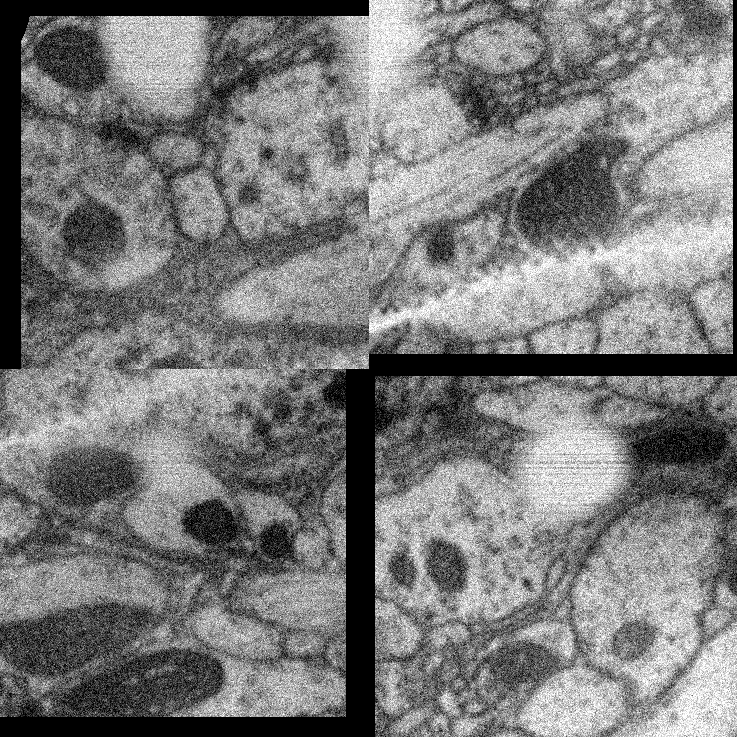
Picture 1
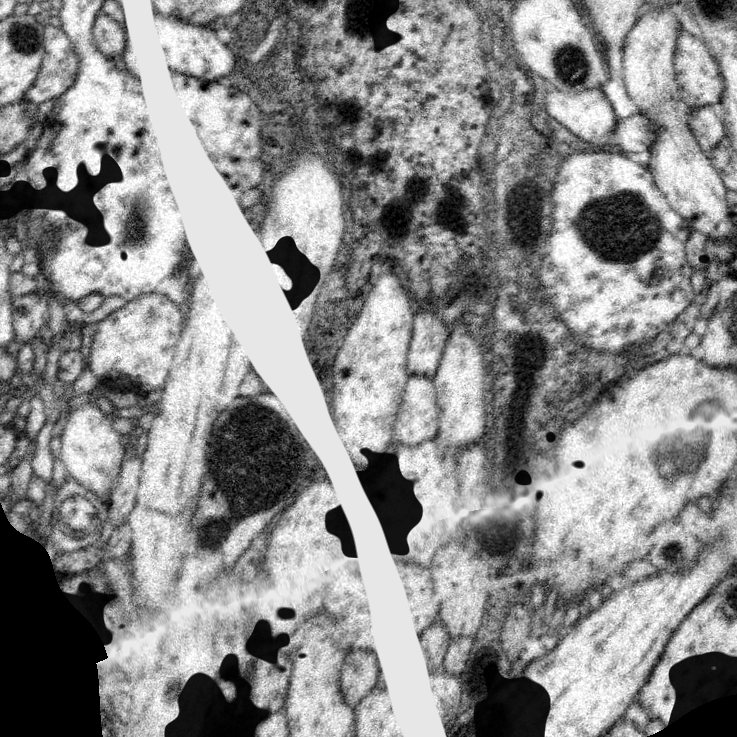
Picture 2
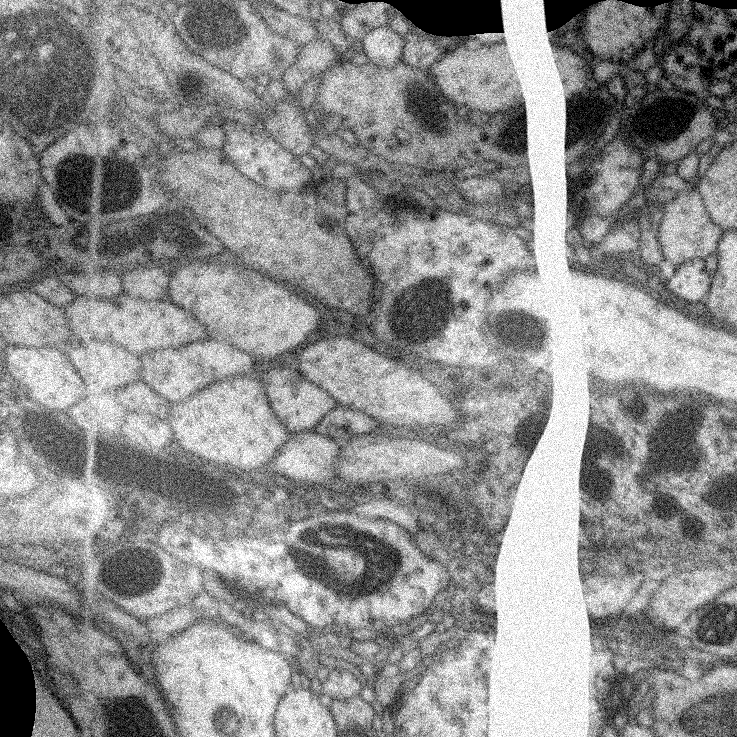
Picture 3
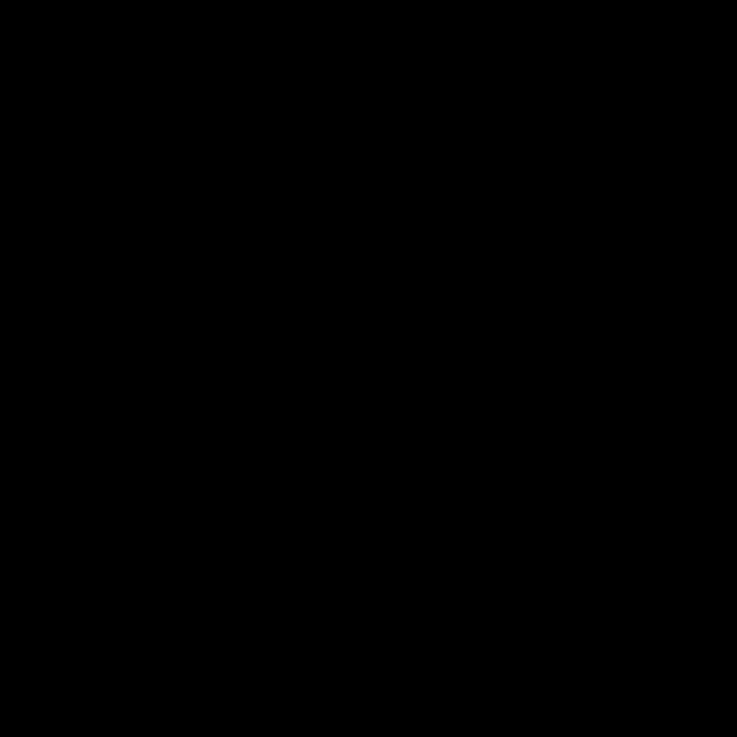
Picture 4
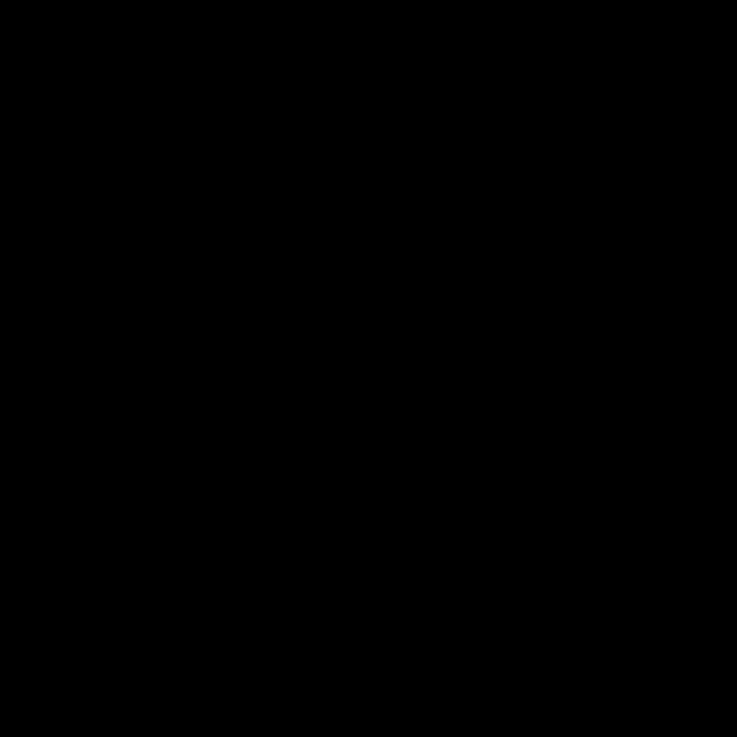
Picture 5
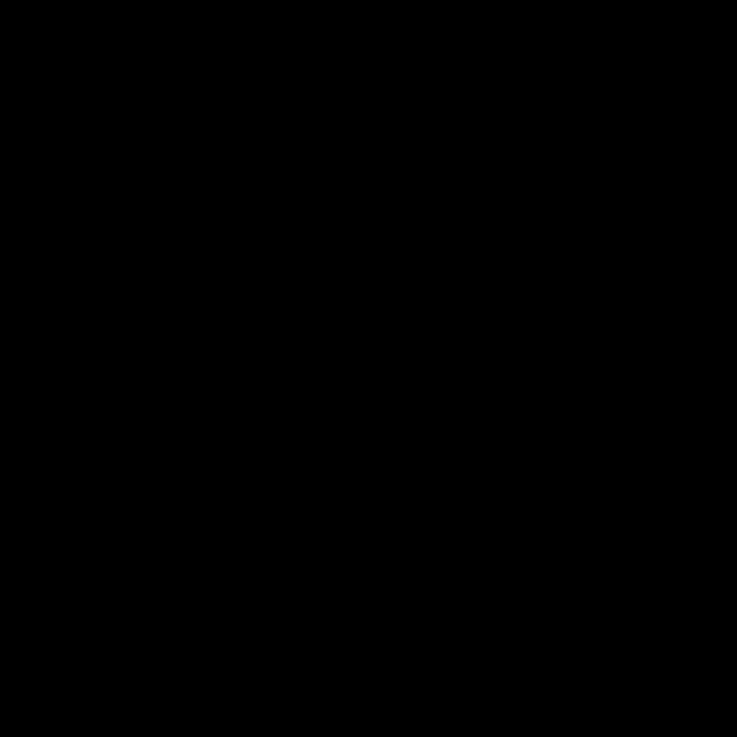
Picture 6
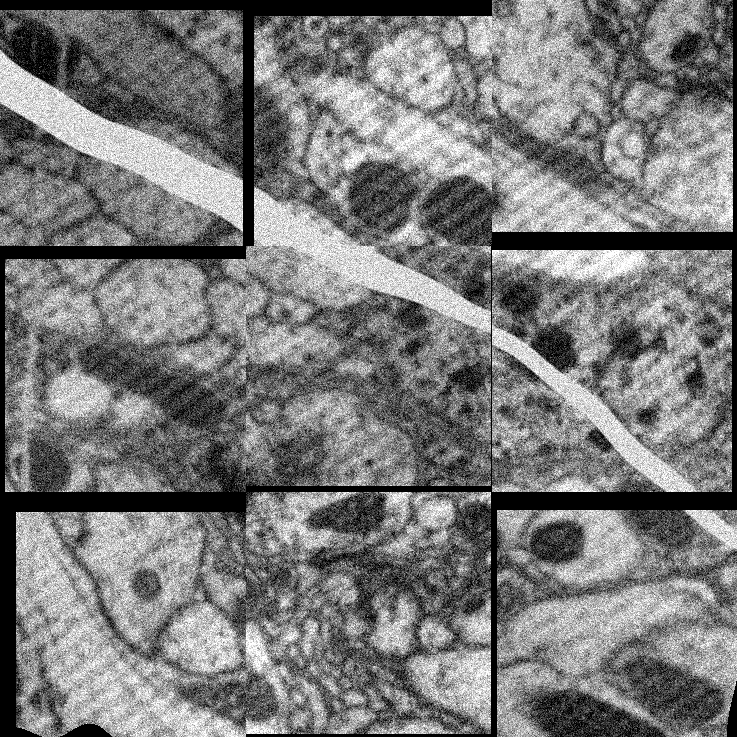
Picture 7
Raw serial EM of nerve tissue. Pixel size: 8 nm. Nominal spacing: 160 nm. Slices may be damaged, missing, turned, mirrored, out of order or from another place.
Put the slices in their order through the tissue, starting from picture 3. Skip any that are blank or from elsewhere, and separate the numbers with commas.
3, 7, 1, 2

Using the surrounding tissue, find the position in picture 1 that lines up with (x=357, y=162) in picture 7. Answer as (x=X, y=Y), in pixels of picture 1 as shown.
(x=463, y=220)

